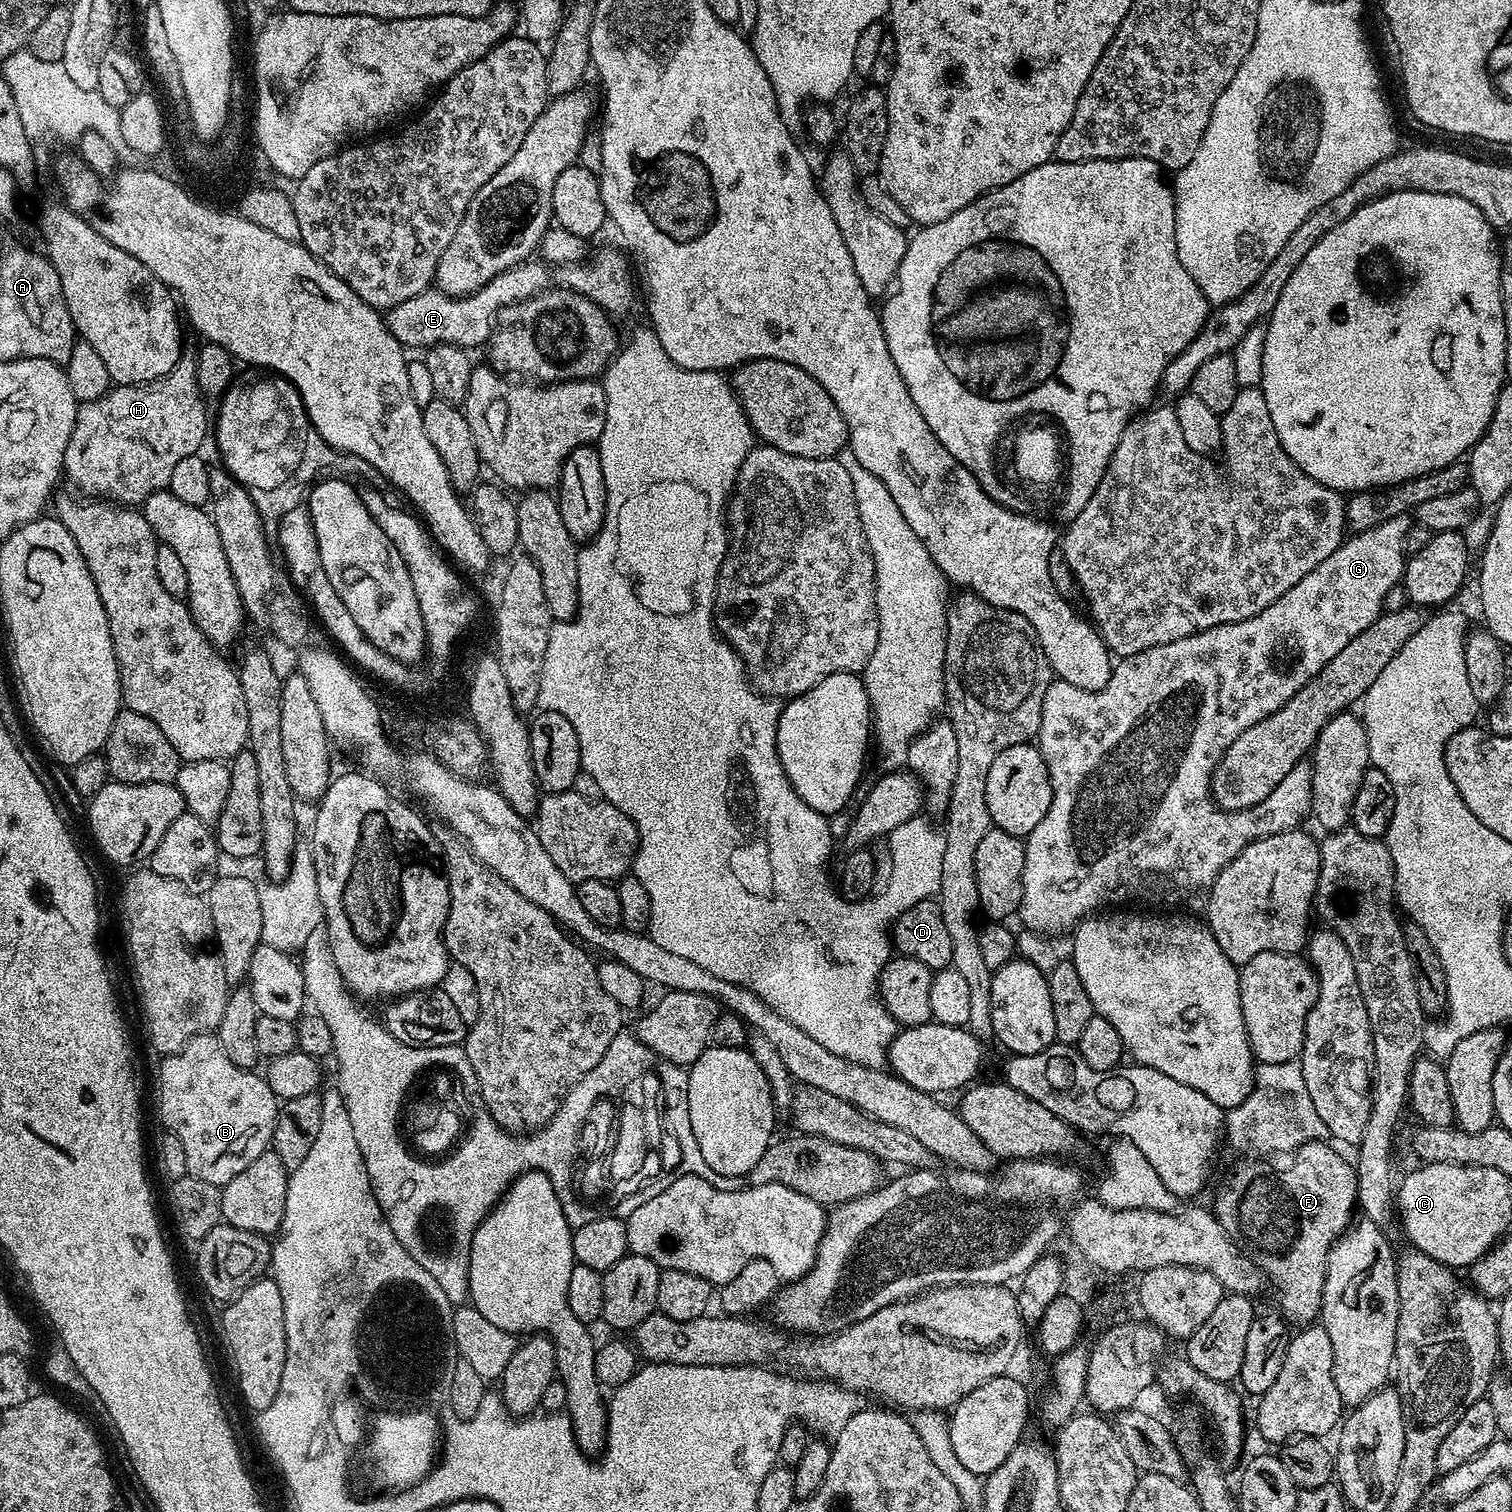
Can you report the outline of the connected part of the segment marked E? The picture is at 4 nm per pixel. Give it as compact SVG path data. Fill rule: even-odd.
M525 262L490 278L477 292L469 296L448 296L435 286L429 286L414 298L409 298L401 305L387 309L384 325L398 338L405 349L420 348L427 350L433 344L456 344L459 348L473 350L487 345L493 327L503 308L509 308L520 300L530 298L534 294L549 287L549 265L543 262Z

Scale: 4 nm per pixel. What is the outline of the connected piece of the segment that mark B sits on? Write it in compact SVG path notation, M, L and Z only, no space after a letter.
M212 1032L190 1038L182 1050L159 1061L160 1120L186 1149L188 1175L223 1186L258 1154L269 1151L281 1105L259 1071L234 1066L221 1055L222 1045Z

